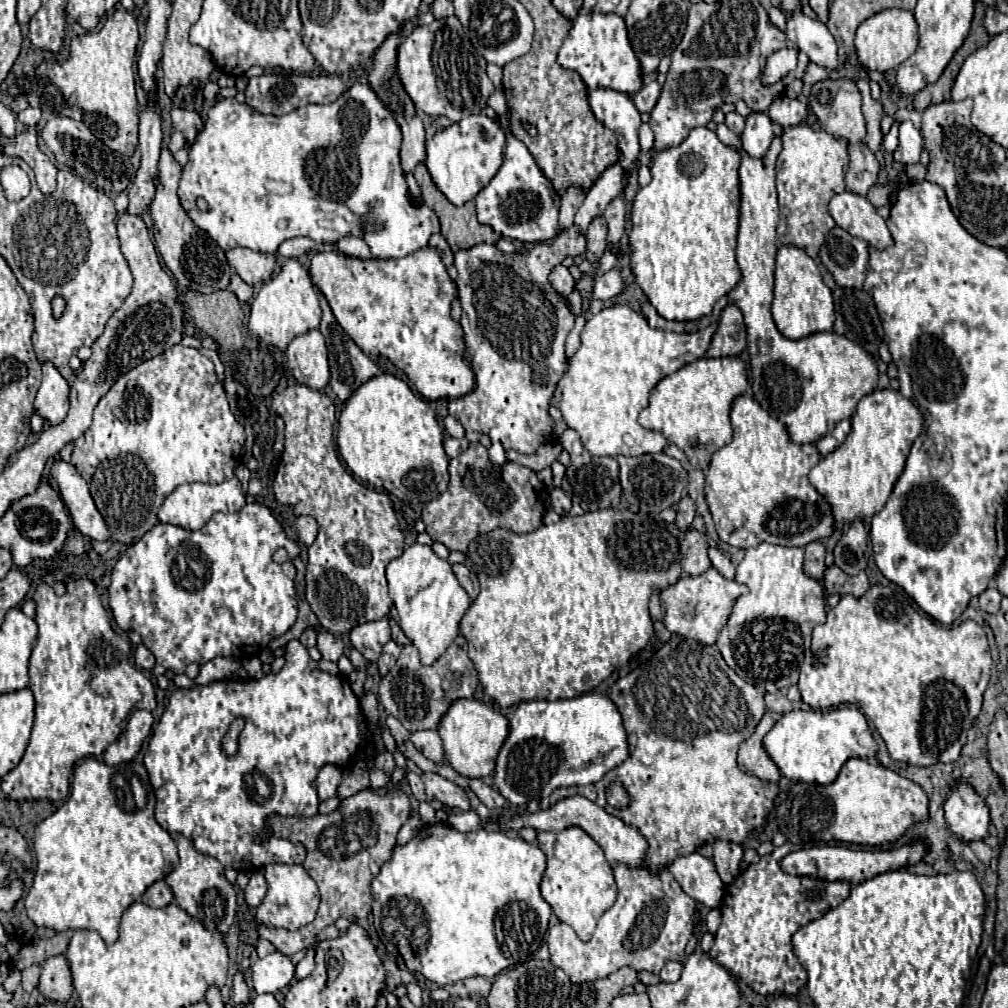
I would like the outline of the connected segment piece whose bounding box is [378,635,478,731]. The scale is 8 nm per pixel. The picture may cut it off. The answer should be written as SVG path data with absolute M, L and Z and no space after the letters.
M458 635L454 643L446 649L446 653L440 655L432 665L422 665L418 659L418 649L414 645L406 645L396 665L388 671L386 677L382 677L378 699L384 711L400 719L400 723L408 731L436 729L440 717L448 711L452 701L456 701L458 697L474 697L476 685L478 685L478 673L472 661L468 659L466 639Z

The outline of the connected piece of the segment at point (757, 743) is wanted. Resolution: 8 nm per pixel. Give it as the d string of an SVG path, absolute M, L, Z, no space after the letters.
M766 713L762 717L762 721L758 723L756 727L756 733L752 737L748 737L742 745L740 745L740 751L738 751L737 761L740 769L758 779L764 779L764 781L772 781L776 783L780 779L780 771L778 767L774 765L774 761L766 755L764 751L764 745L762 745L762 739L764 735L772 729L774 725L774 719L770 717L770 713Z

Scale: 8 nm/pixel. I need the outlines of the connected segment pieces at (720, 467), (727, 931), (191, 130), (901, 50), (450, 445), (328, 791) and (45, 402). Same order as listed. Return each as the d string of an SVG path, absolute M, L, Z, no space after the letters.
M740 395L732 401L730 411L732 441L712 455L706 473L706 503L712 513L718 537L732 547L758 547L762 541L774 545L804 547L812 541L824 539L834 531L834 517L824 497L810 485L808 471L820 461L820 453L814 445L794 445L788 441L788 433L782 421L770 417L754 397Z
M764 855L726 887L722 923L714 935L716 941L710 949L710 957L764 997L792 997L806 985L806 971L792 951L792 935L802 925L836 909L848 895L850 883L846 881L830 883L812 877L794 877L784 873L772 855Z
M172 109L172 123L174 129L180 129L184 139L192 145L198 131L204 127L200 115L196 111L186 111L186 109Z
M886 9L864 23L856 29L856 53L858 61L868 69L868 71L880 71L880 73L894 73L900 63L904 63L916 49L918 49L918 25L914 21L914 15L904 9Z
M446 437L444 439L444 449L448 457L458 457L460 453L464 453L468 449L468 441L466 439L454 439L454 437Z
M324 765L322 771L316 777L318 797L322 801L330 799L330 797L336 797L336 789L340 785L340 779L342 779L342 769L338 765Z
M44 361L42 363L42 385L36 393L34 409L44 417L46 423L60 423L68 413L68 381L58 373L58 369Z

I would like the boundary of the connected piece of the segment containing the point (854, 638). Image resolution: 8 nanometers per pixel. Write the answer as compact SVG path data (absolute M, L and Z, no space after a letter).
M872 585L866 595L862 597L854 597L854 595L844 595L840 599L840 603L836 607L832 607L828 611L828 619L822 625L816 625L812 629L812 647L810 647L810 655L806 655L802 667L800 667L800 693L802 693L802 701L808 703L812 709L826 709L826 707L838 707L840 703L852 703L856 705L868 721L874 723L874 727L878 729L880 737L886 743L886 749L890 753L890 757L894 761L904 761L908 765L916 765L916 767L928 767L928 765L936 765L936 763L952 763L954 759L958 759L962 745L966 743L966 733L968 729L974 725L974 719L980 713L982 707L982 695L986 691L986 685L990 681L990 665L992 665L992 657L988 653L988 639L984 629L974 623L974 621L962 621L956 627L944 627L940 623L934 623L932 619L920 615L914 607L910 607L910 597L898 597L890 587L884 585Z

